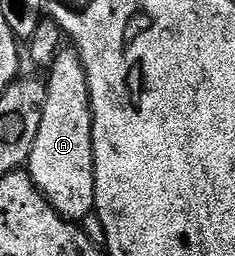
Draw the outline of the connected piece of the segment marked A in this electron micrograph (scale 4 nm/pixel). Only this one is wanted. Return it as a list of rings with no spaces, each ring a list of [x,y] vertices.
[[[75,49],[60,50],[47,73],[46,83],[42,124],[38,128],[38,140],[34,140],[34,152],[30,152],[28,157],[26,173],[63,218],[79,223],[96,209],[96,165],[92,147],[92,101],[88,77]]]

